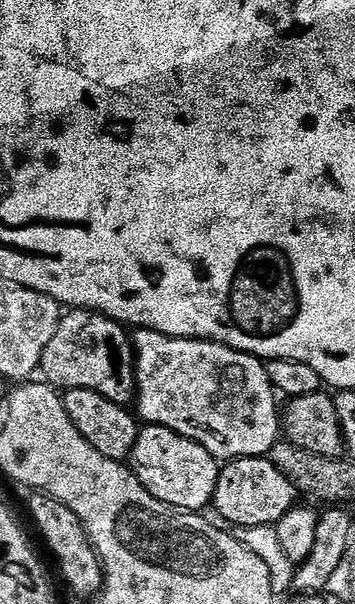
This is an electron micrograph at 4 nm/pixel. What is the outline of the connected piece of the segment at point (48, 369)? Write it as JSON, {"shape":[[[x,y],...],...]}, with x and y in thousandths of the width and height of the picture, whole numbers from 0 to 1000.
{"shape":[[[192,513],[169,525],[163,546],[118,586],[110,614],[121,627],[161,646],[228,642],[265,646],[310,666],[369,671],[389,651],[383,646],[383,586],[377,563],[363,545],[332,530],[313,530],[276,517]]]}

